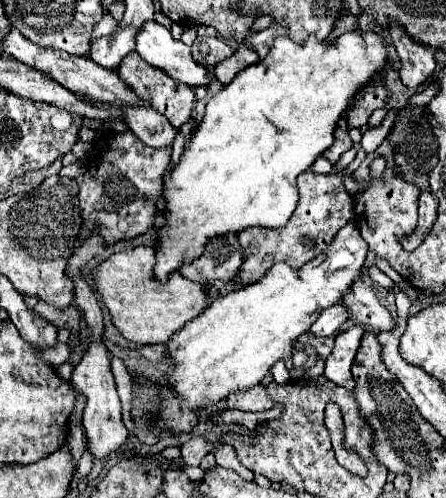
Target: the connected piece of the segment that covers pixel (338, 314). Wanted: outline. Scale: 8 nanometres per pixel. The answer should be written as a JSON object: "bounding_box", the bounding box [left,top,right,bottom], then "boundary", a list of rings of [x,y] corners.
{"bounding_box":[305,304,349,336],"boundary":[[[333,304],[329,308],[325,308],[317,322],[313,322],[313,326],[305,332],[305,334],[311,334],[311,336],[331,336],[339,326],[343,326],[345,322],[349,322],[349,316],[347,316],[347,310],[345,306],[341,304]]]}

